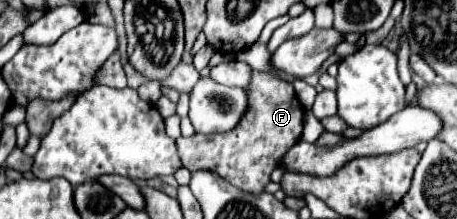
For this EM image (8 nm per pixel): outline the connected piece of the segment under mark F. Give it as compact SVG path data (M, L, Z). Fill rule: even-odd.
M252 72L250 84L246 86L246 96L248 108L234 130L178 138L176 146L180 160L188 170L212 168L236 188L250 194L262 194L270 182L272 170L282 164L286 152L300 140L306 112L294 92L294 86L268 72Z

